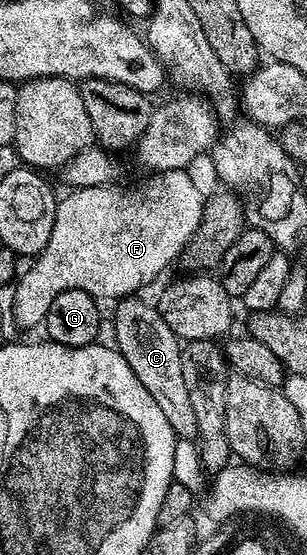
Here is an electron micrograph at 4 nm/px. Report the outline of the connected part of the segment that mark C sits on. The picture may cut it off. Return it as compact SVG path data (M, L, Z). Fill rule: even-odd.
M124 297L116 301L113 314L114 345L129 362L130 369L145 386L145 390L152 395L157 406L164 411L176 437L194 441L198 439L197 414L190 403L189 390L186 389L185 378L182 375L182 343L166 325L158 307L140 298Z

